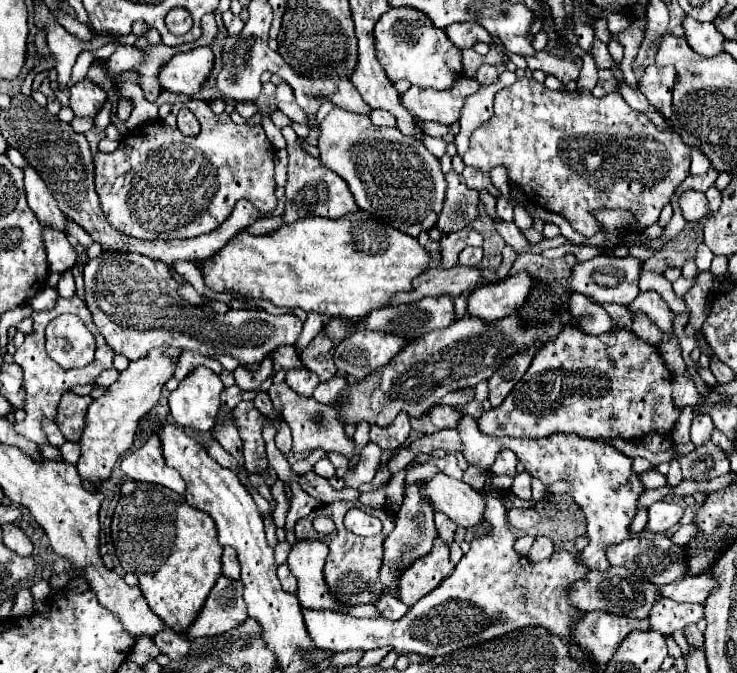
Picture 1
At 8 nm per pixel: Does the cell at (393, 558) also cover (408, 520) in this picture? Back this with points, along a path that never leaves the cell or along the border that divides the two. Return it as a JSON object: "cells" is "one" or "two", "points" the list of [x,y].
{"cells":"one","points":[[402,540]]}

